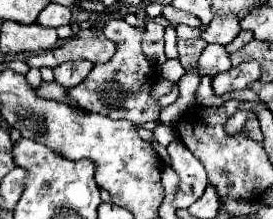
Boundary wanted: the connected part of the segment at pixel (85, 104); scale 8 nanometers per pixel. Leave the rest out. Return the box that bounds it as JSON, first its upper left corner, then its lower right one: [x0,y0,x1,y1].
[67,20,161,124]

